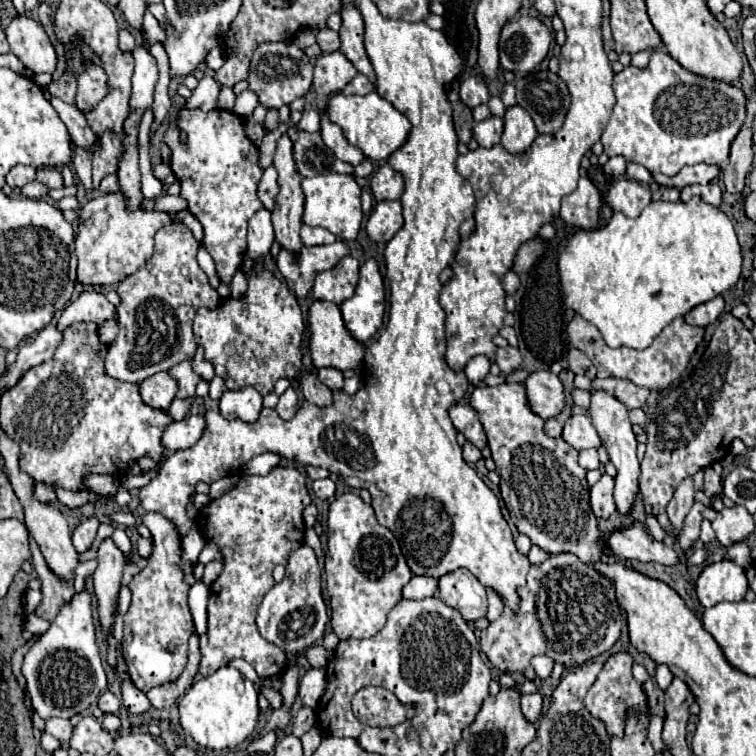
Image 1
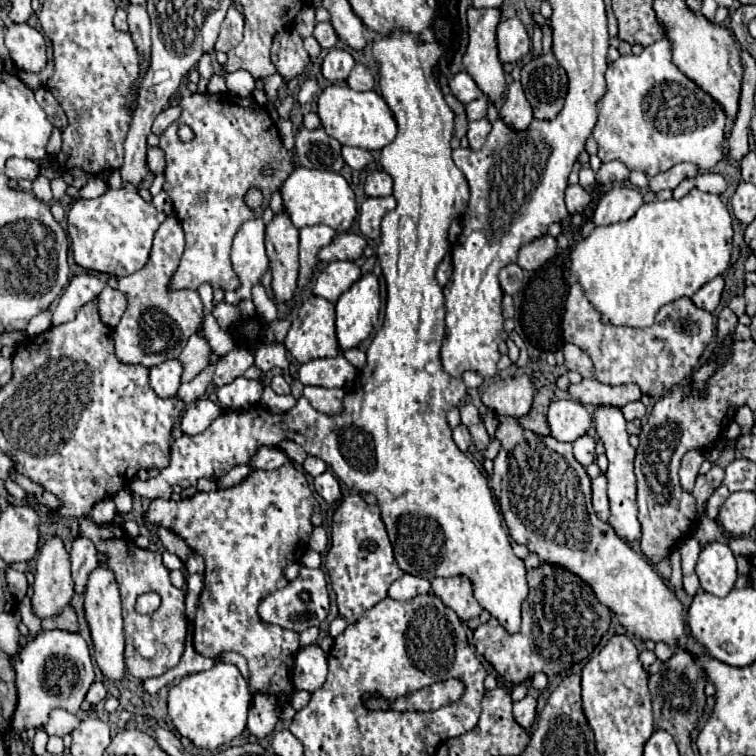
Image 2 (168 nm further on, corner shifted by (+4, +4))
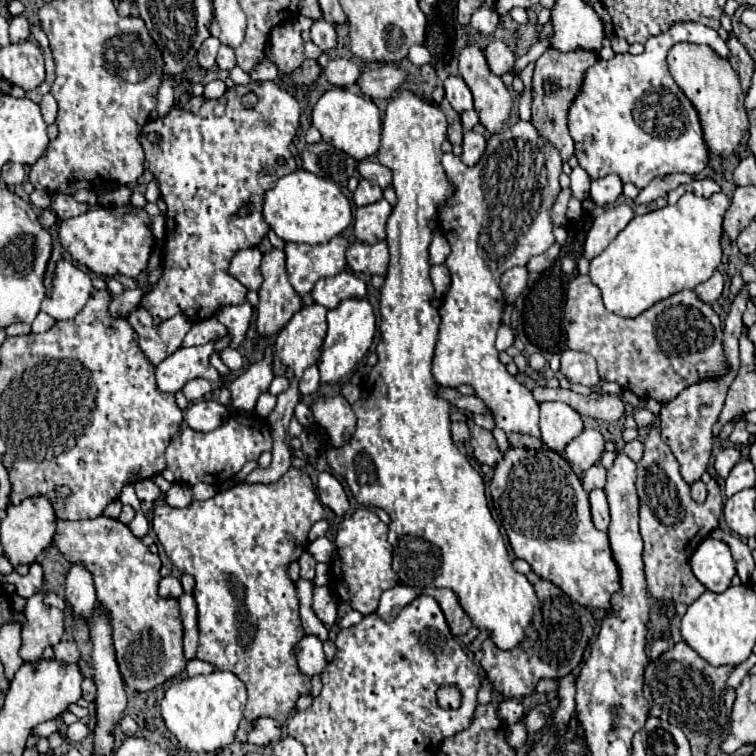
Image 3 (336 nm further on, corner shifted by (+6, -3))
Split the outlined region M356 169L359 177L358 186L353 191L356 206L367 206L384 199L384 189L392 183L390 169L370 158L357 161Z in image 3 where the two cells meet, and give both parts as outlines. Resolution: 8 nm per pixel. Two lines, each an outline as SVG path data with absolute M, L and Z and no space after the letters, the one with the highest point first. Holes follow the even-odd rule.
M370 158L357 161L356 169L356 174L361 179L375 182L382 189L391 186L391 171L385 168L385 166L382 166L379 161L371 161Z
M359 178L358 186L353 191L353 202L357 207L367 206L367 204L374 204L384 199L383 195L384 189L380 188L378 184Z

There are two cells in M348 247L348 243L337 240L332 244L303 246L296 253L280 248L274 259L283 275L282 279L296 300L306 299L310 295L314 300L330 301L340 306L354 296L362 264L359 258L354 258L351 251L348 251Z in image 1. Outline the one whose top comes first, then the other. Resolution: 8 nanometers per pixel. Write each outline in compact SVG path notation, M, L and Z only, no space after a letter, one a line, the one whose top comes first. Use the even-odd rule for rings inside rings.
M337 240L332 244L303 246L296 253L280 248L274 259L288 290L301 300L311 294L318 273L333 269L341 258L351 255L348 247L348 243Z
M351 254L341 258L333 269L316 275L310 296L314 300L324 300L341 305L352 298L359 278L362 261Z

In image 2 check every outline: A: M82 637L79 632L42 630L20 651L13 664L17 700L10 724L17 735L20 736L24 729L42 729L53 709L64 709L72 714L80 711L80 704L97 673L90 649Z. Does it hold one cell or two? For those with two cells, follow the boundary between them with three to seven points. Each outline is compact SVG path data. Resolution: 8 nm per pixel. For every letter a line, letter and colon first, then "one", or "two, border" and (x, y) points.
A: one

